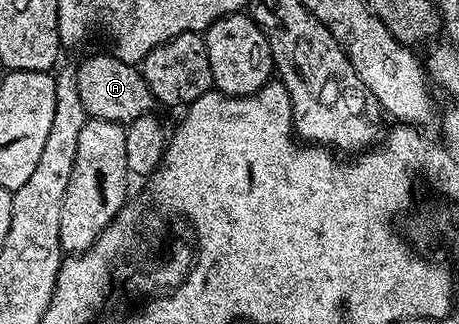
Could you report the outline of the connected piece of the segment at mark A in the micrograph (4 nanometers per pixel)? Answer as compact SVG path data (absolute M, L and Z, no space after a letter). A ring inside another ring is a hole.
M110 52L95 53L80 63L74 70L77 79L77 95L81 95L81 107L85 107L88 118L126 123L146 117L152 112L153 98L142 72L136 66L112 57Z

